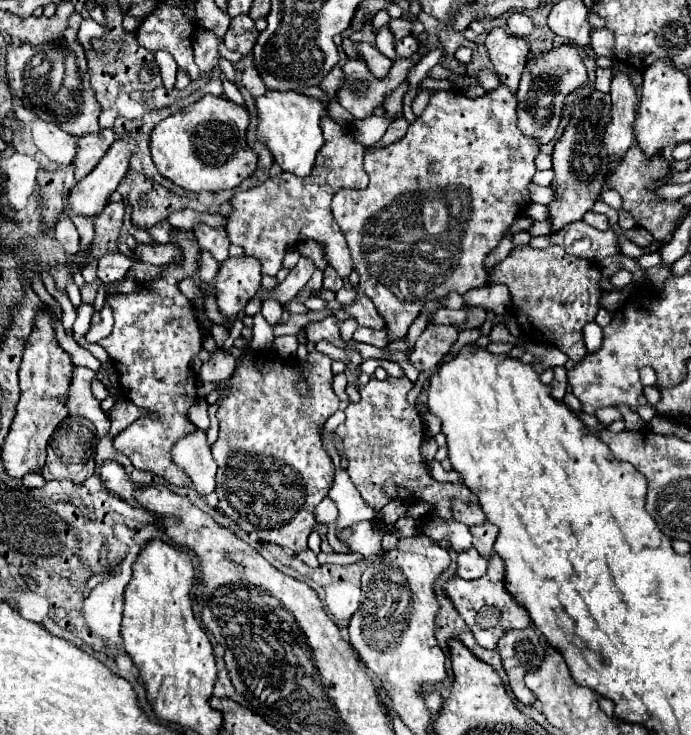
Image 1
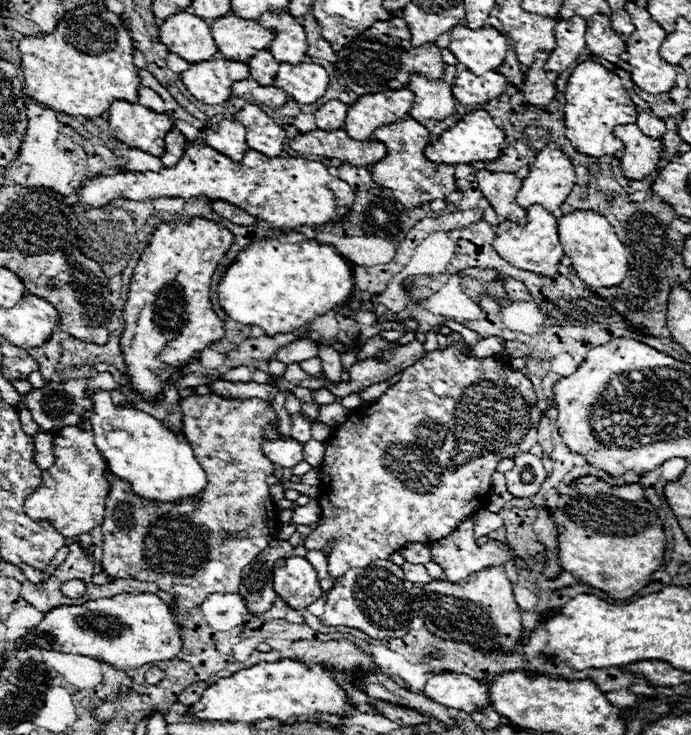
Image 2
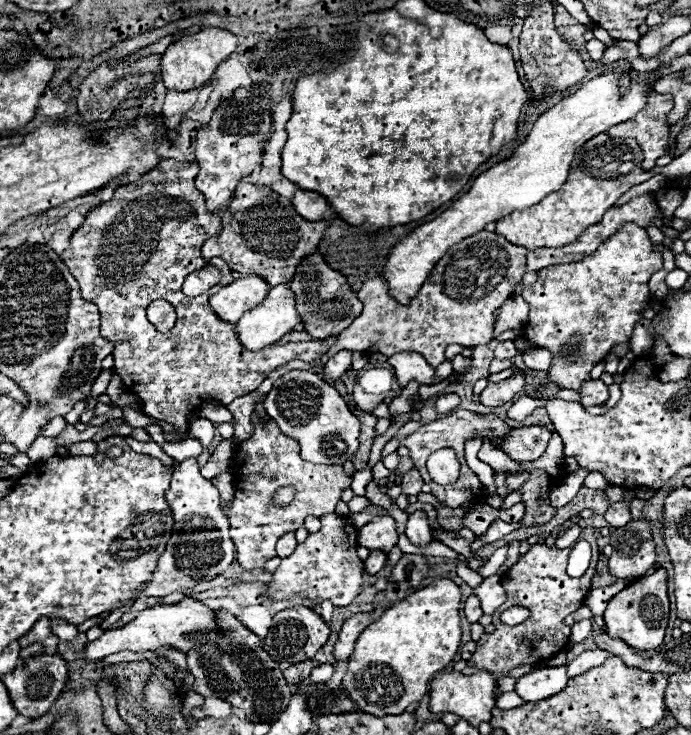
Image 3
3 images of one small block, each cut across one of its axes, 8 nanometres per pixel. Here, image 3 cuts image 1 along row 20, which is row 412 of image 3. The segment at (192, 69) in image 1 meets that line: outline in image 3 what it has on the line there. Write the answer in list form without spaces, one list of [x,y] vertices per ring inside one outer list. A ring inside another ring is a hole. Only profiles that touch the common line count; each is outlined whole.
[[[160,160],[156,168],[152,168],[148,174],[140,176],[136,182],[120,186],[114,192],[114,198],[110,202],[104,202],[96,206],[84,220],[82,228],[76,230],[70,238],[70,246],[64,250],[62,260],[72,272],[72,276],[78,280],[82,296],[94,302],[102,316],[100,332],[106,340],[114,342],[114,366],[112,370],[122,378],[126,388],[134,392],[140,398],[142,412],[150,418],[164,420],[172,424],[178,432],[178,440],[186,438],[188,430],[188,416],[196,412],[206,400],[216,400],[220,404],[230,404],[234,398],[240,398],[244,394],[254,392],[260,382],[278,366],[286,364],[288,360],[304,360],[314,362],[322,360],[326,350],[336,342],[336,338],[326,340],[312,340],[312,342],[292,342],[284,346],[268,346],[250,352],[244,346],[240,346],[240,340],[232,336],[234,324],[222,322],[218,316],[214,316],[208,298],[216,294],[224,284],[232,282],[230,268],[226,262],[212,258],[204,260],[200,254],[200,248],[204,240],[210,236],[216,236],[220,232],[220,216],[208,212],[204,194],[194,186],[198,174],[196,162],[178,162],[178,160]],[[204,266],[214,266],[222,272],[222,278],[216,286],[212,286],[208,292],[188,298],[182,294],[182,282],[188,274],[202,270]],[[154,300],[166,300],[176,308],[178,320],[176,326],[170,332],[158,332],[146,318],[146,308]],[[126,336],[132,336],[132,340],[124,342]],[[146,386],[146,388],[144,388]]]

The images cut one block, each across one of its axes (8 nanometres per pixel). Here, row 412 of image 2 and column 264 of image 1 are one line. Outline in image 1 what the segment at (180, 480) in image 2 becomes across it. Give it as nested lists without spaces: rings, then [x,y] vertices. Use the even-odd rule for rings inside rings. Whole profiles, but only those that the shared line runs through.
[[[266,90],[262,96],[256,98],[256,110],[258,110],[258,128],[256,128],[258,142],[262,142],[270,150],[274,162],[284,172],[308,176],[312,172],[318,150],[324,146],[320,118],[326,112],[326,106],[298,92]]]

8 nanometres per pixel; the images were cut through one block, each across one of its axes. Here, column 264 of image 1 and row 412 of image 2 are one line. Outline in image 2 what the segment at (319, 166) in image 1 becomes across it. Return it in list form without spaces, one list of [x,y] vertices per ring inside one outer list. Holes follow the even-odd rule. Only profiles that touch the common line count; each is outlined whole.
[[[218,394],[206,396],[188,396],[178,402],[184,422],[184,436],[192,444],[200,466],[206,472],[208,484],[200,498],[184,498],[178,502],[154,502],[138,496],[130,482],[112,474],[110,494],[106,500],[106,518],[102,524],[104,530],[104,554],[102,564],[104,572],[114,578],[134,578],[158,584],[160,590],[174,596],[178,608],[196,608],[210,594],[236,594],[242,570],[250,564],[272,540],[276,540],[278,532],[278,508],[272,502],[270,486],[266,478],[272,476],[274,464],[262,452],[262,442],[276,438],[278,418],[272,406],[264,400],[234,400]],[[244,530],[246,538],[230,538],[230,534]]]

